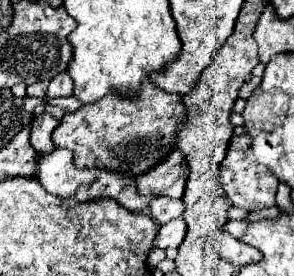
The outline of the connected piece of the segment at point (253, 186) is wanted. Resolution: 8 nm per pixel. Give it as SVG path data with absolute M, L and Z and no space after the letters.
M234 135L222 165L222 187L226 191L226 197L232 201L232 205L244 207L246 211L256 211L262 207L274 205L276 189L278 189L278 179L262 165L254 165L252 159L252 147L250 147L250 135Z

